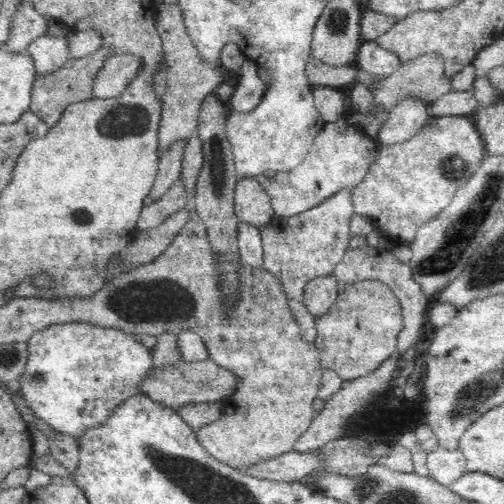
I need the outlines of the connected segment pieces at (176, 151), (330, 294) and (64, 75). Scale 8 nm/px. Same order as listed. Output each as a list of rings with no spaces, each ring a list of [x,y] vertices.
[[[186,139],[172,144],[168,152],[162,156],[162,160],[159,160],[159,170],[149,195],[154,201],[160,200],[180,179],[186,144],[188,144]]]
[[[334,275],[315,276],[304,287],[304,306],[307,306],[307,311],[315,318],[326,314],[335,304],[336,297],[340,293],[336,287],[337,281]]]
[[[100,47],[96,52],[85,57],[68,59],[58,70],[35,77],[32,88],[31,105],[29,110],[40,117],[49,129],[52,129],[60,120],[63,110],[72,103],[84,102],[84,99],[92,99],[93,79],[100,68],[104,66],[104,60],[111,57],[112,49]]]

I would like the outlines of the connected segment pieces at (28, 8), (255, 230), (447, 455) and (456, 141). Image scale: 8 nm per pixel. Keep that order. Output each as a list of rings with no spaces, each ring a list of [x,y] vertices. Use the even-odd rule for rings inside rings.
[[[22,2],[12,18],[9,39],[3,47],[12,53],[23,51],[36,38],[47,32],[48,20],[48,15],[42,15],[30,4]]]
[[[238,222],[237,231],[237,243],[242,264],[246,264],[252,269],[262,269],[264,236],[260,236],[259,227],[247,222]]]
[[[439,446],[427,453],[427,469],[430,478],[448,487],[467,471],[466,457],[459,448],[446,450]]]
[[[470,115],[428,117],[424,127],[413,138],[396,145],[380,147],[376,163],[370,165],[370,170],[362,182],[353,188],[354,214],[370,217],[376,229],[386,231],[390,246],[411,243],[423,224],[436,218],[444,208],[450,206],[454,194],[480,168],[485,155],[484,140],[476,129],[473,117]]]

